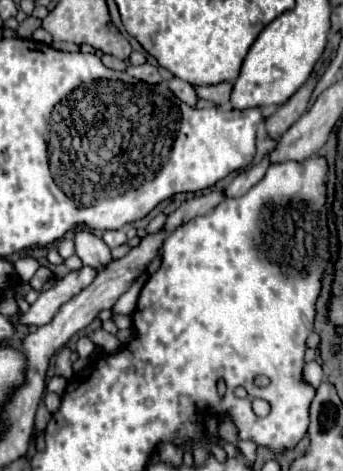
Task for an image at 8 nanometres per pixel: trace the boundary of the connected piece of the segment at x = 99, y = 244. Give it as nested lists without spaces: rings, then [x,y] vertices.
[[[75,230],[73,242],[75,242],[75,254],[83,260],[83,264],[101,266],[99,270],[103,270],[111,262],[111,252],[107,244],[91,230]]]

